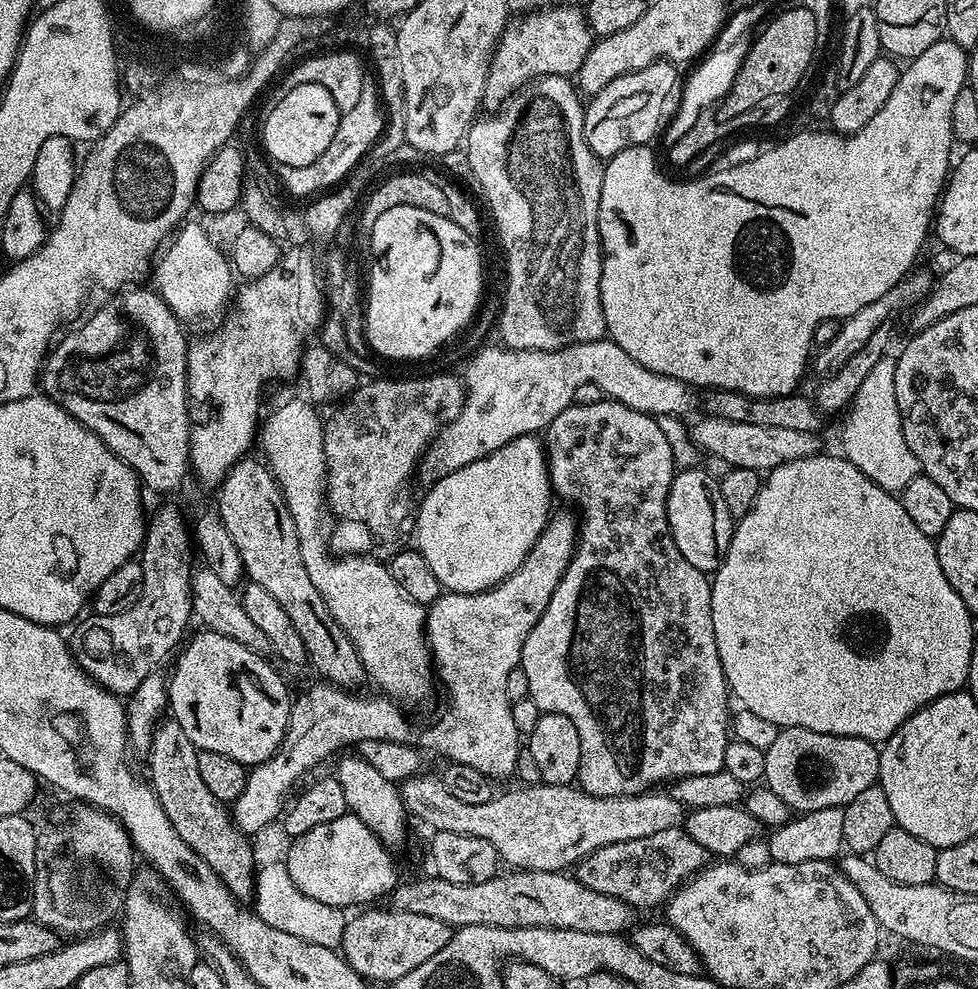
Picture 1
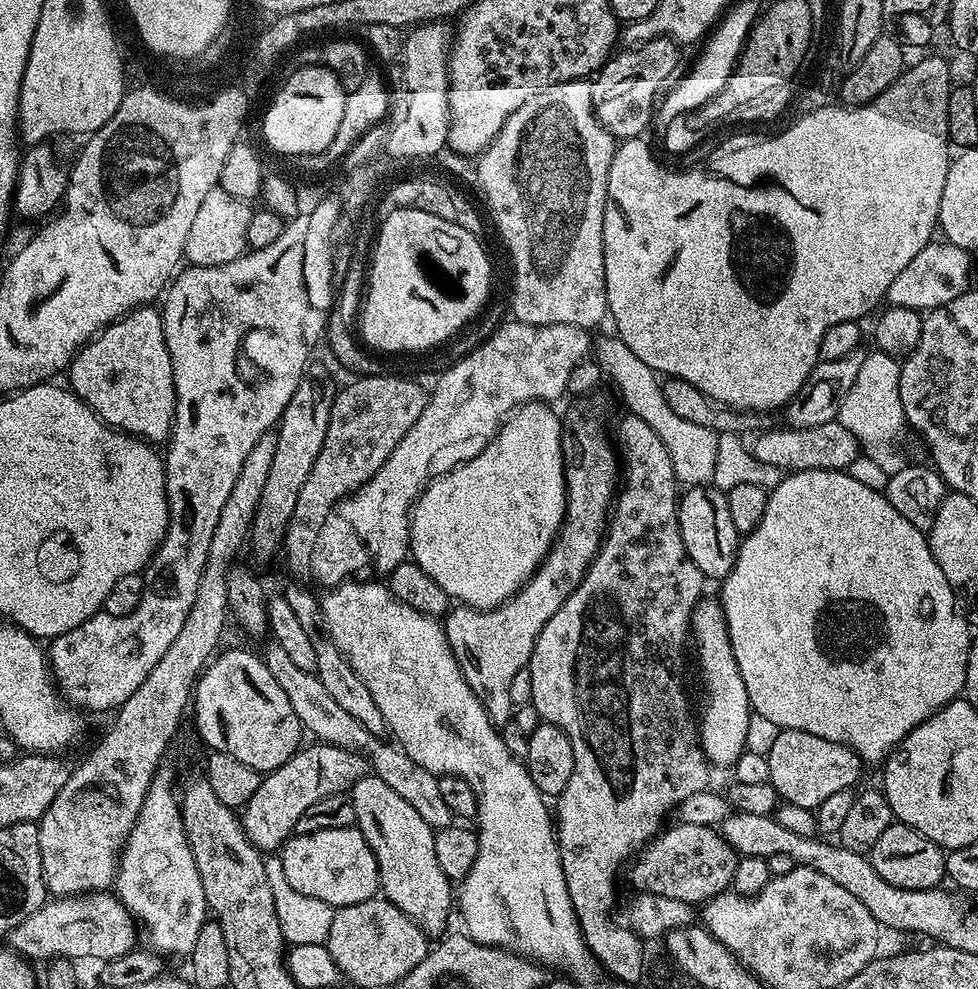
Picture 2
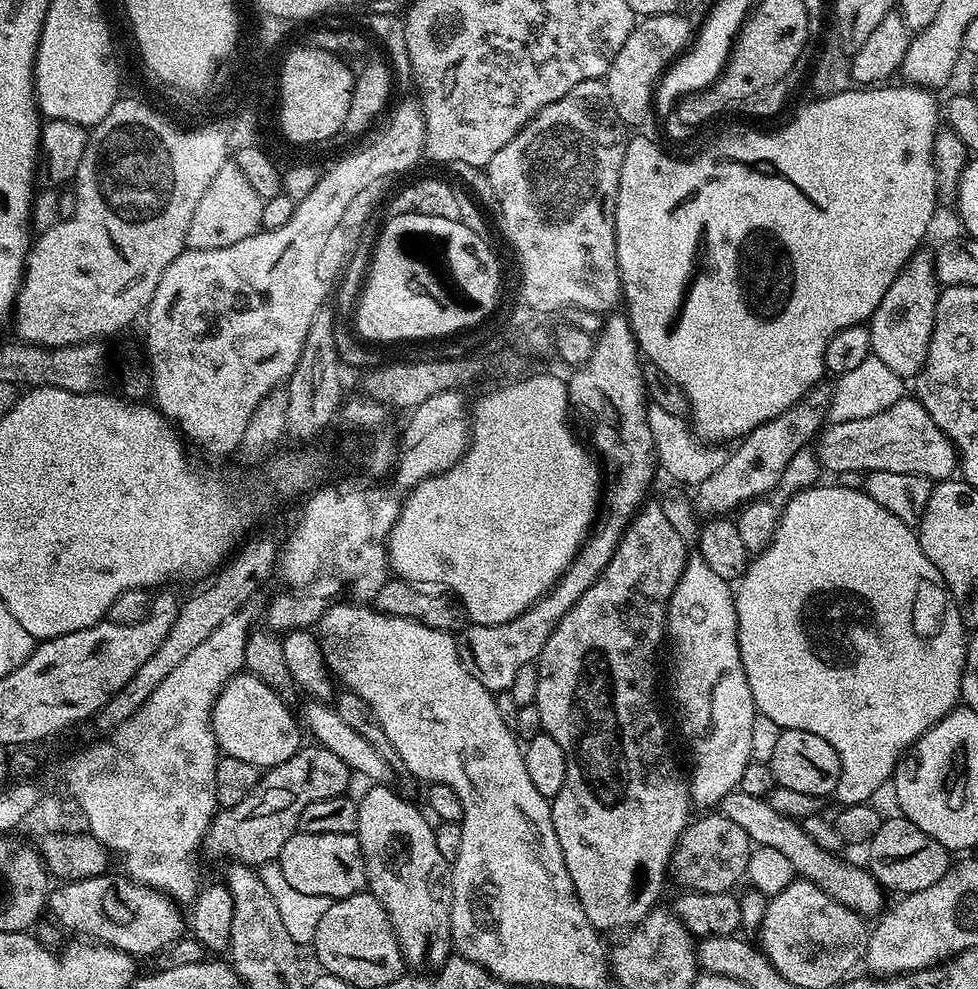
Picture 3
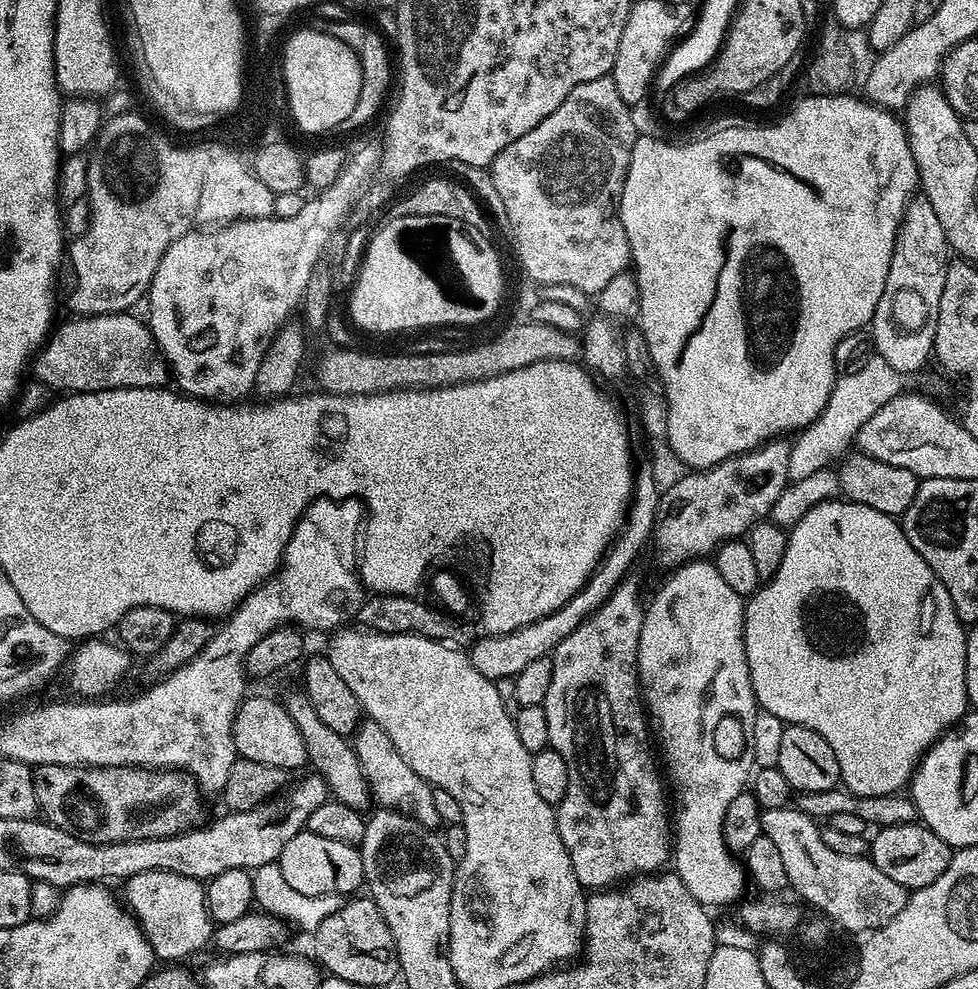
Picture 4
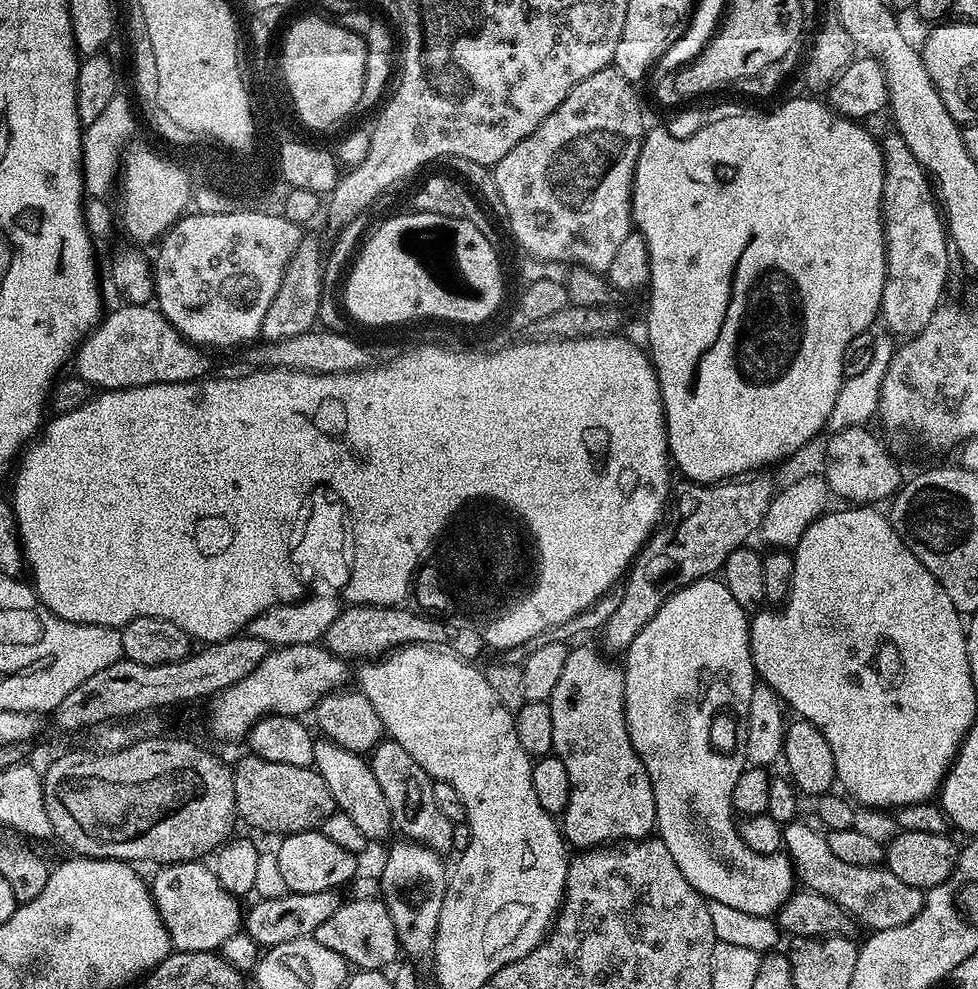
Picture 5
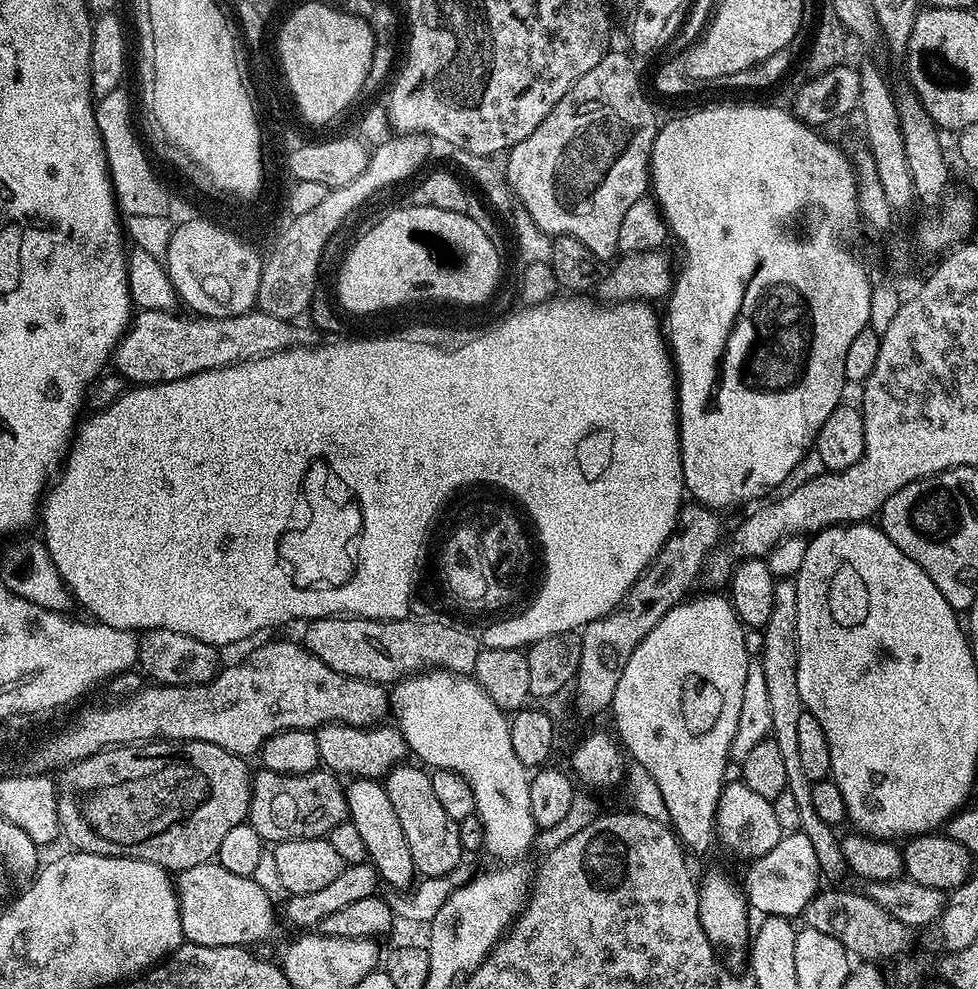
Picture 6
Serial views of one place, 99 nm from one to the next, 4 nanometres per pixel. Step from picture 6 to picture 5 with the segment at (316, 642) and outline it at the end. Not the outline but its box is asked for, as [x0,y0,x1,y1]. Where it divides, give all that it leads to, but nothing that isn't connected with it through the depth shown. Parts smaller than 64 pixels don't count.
[322,604,486,662]

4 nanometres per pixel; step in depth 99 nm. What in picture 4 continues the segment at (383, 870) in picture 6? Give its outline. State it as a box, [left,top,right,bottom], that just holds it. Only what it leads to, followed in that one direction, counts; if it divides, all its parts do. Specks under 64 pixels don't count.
[282,690,370,809]

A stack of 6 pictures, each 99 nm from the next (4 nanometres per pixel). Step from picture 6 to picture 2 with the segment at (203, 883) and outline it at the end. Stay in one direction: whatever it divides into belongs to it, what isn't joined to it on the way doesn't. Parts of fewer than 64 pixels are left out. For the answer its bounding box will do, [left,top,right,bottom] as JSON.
[6,891,138,962]

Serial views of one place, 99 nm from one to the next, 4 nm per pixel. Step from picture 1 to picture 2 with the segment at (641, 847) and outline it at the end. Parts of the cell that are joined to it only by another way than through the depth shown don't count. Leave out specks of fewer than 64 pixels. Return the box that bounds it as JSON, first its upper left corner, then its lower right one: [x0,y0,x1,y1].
[631,822,738,906]

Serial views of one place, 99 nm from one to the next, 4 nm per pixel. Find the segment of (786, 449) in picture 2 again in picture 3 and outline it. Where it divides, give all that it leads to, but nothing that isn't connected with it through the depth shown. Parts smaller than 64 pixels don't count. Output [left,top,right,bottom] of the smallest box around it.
[814,398,958,482]

